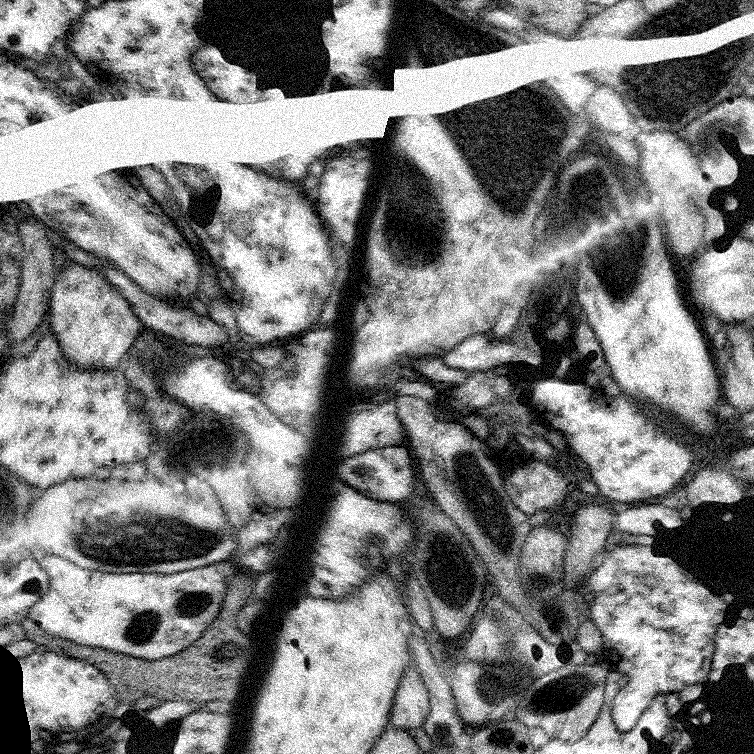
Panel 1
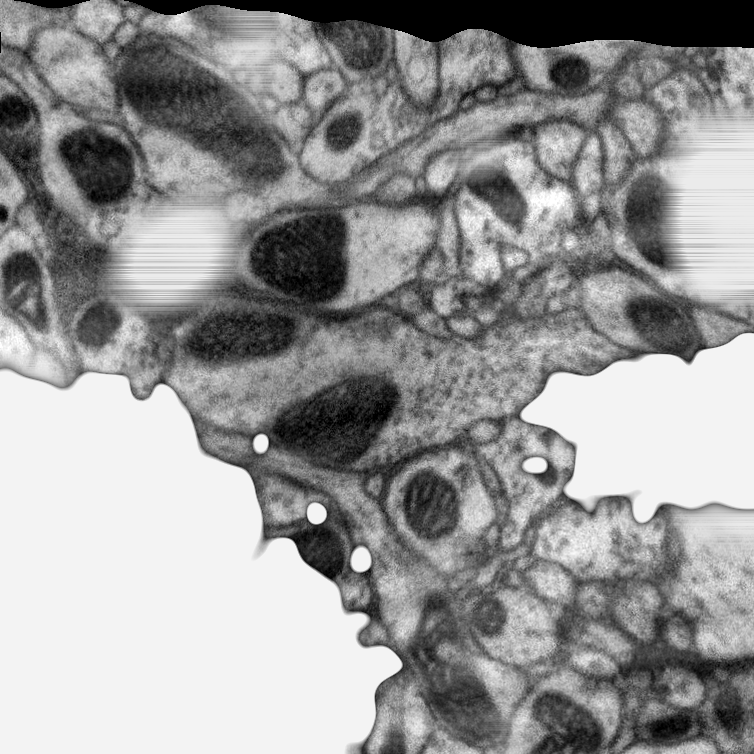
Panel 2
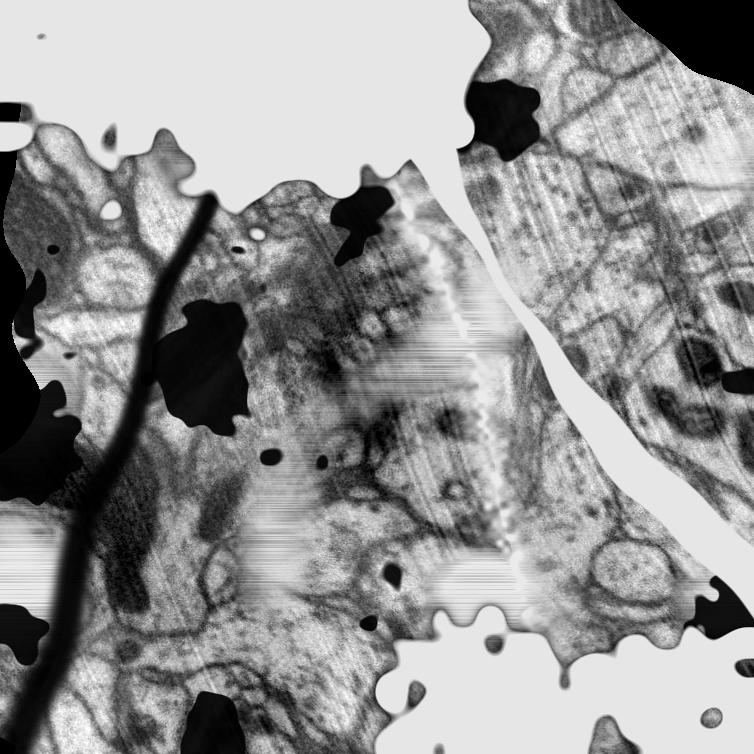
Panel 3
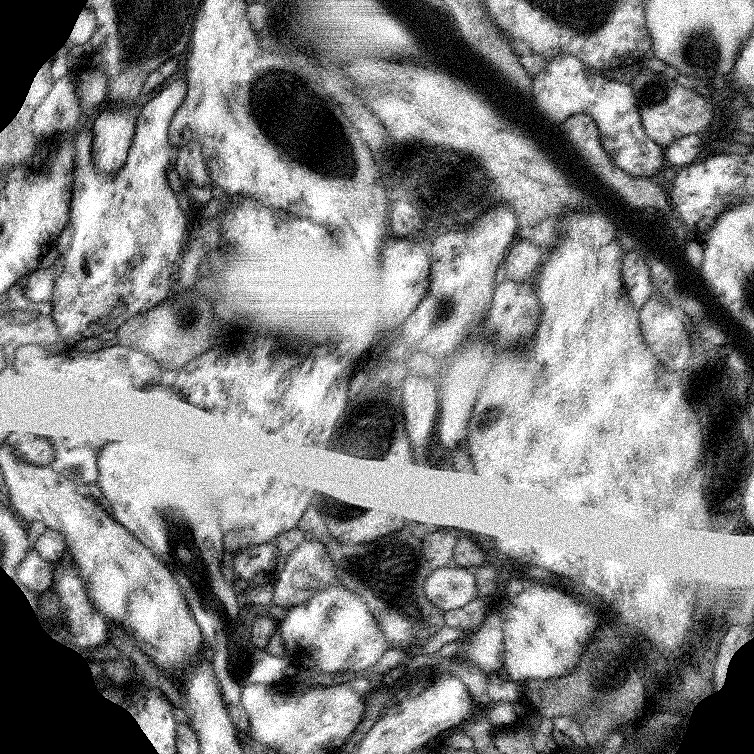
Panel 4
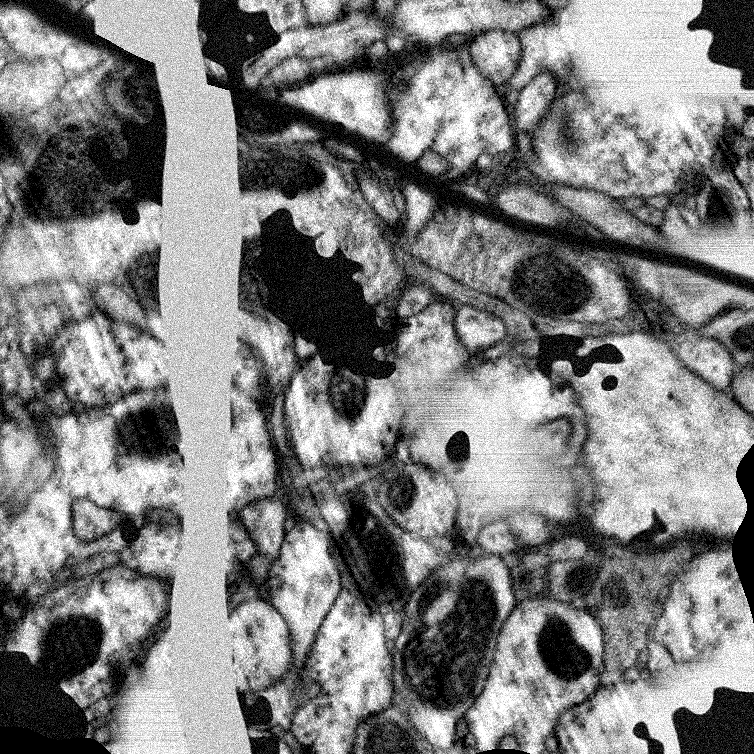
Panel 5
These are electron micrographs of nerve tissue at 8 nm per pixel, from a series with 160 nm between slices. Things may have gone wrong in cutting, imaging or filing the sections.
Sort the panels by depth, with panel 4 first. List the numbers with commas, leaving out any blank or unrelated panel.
4, 2, 5, 1, 3

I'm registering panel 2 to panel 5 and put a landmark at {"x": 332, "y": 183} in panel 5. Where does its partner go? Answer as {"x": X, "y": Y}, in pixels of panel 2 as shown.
{"x": 399, "y": 336}

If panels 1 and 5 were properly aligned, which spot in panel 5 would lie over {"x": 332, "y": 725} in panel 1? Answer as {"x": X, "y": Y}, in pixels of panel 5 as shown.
{"x": 726, "y": 446}

